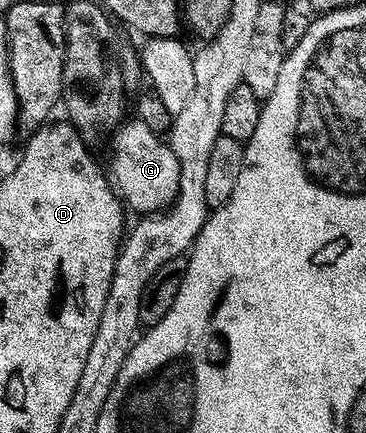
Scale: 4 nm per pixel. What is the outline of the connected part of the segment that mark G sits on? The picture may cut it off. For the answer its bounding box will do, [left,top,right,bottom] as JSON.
[109,119,179,215]

